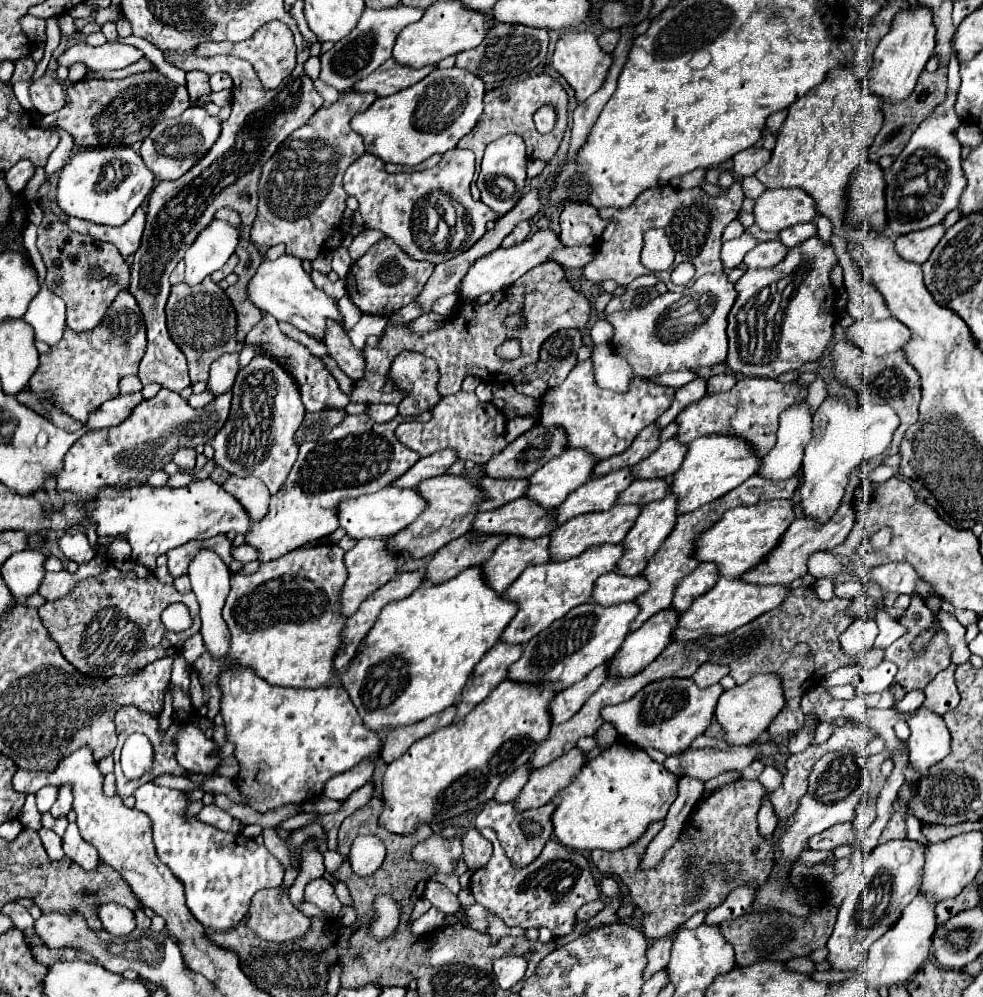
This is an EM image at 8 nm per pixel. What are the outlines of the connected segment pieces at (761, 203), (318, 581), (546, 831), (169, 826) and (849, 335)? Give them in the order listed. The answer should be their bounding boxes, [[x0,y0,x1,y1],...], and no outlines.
[[754,189,816,233],[224,543,346,689],[476,801,554,869],[132,783,285,931],[844,317,910,355]]

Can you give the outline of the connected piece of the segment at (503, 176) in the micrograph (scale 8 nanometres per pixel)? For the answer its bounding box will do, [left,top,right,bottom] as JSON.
[476,135,526,217]

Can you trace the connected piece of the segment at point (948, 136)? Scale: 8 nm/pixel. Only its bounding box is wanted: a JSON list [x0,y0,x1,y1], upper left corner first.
[884,40,966,235]

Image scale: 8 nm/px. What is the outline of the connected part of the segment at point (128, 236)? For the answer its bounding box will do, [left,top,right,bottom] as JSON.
[64,209,146,257]

